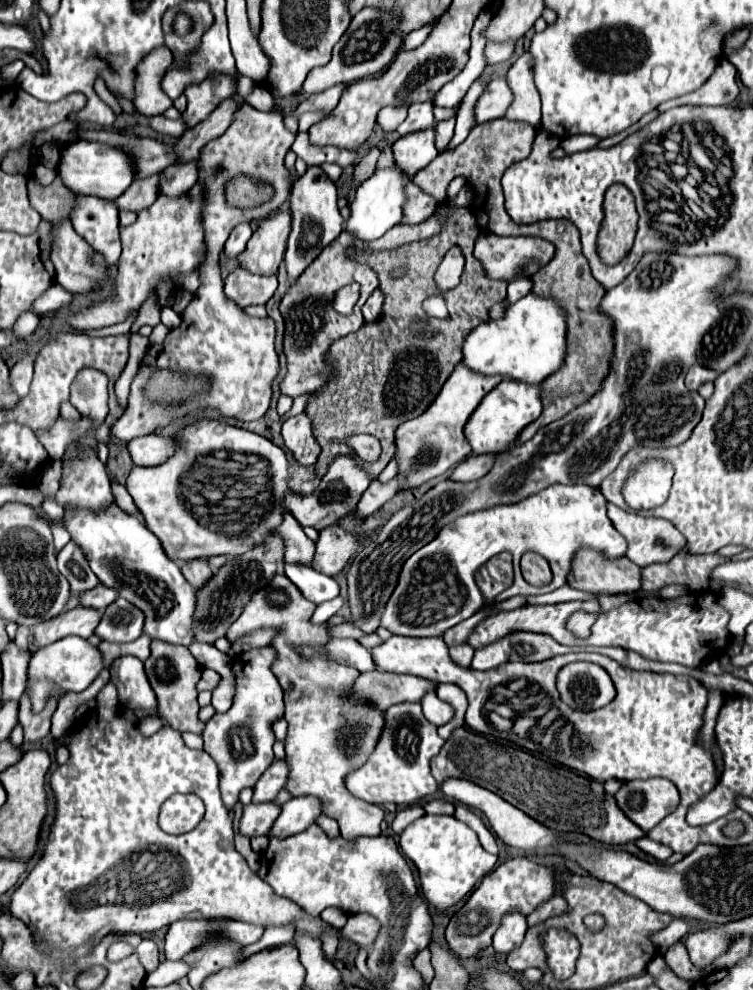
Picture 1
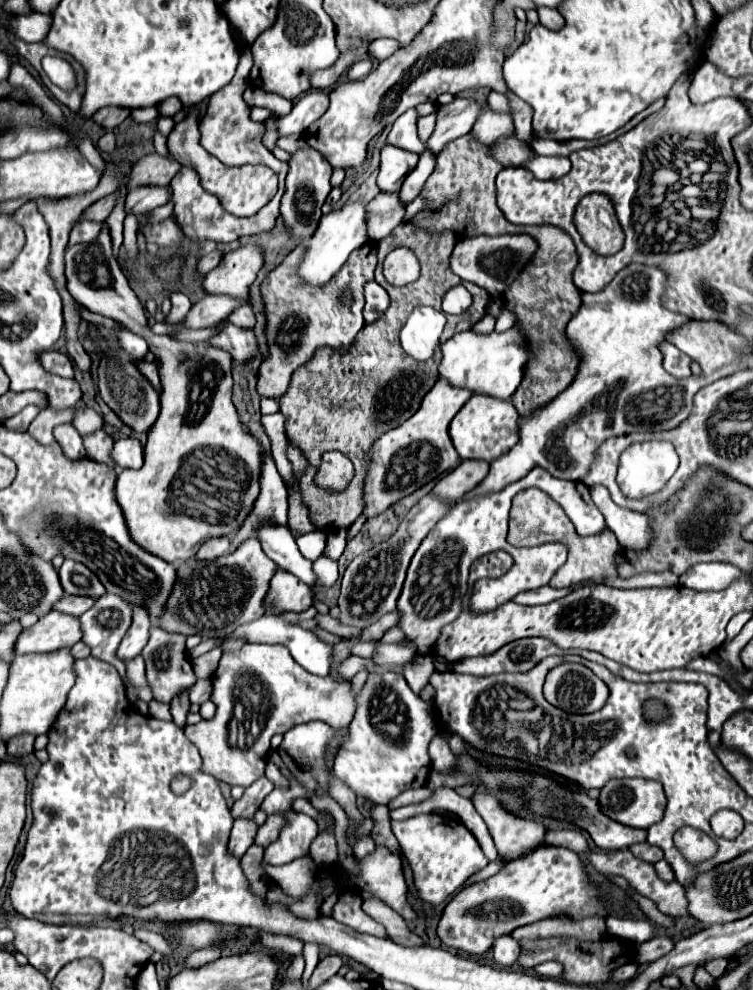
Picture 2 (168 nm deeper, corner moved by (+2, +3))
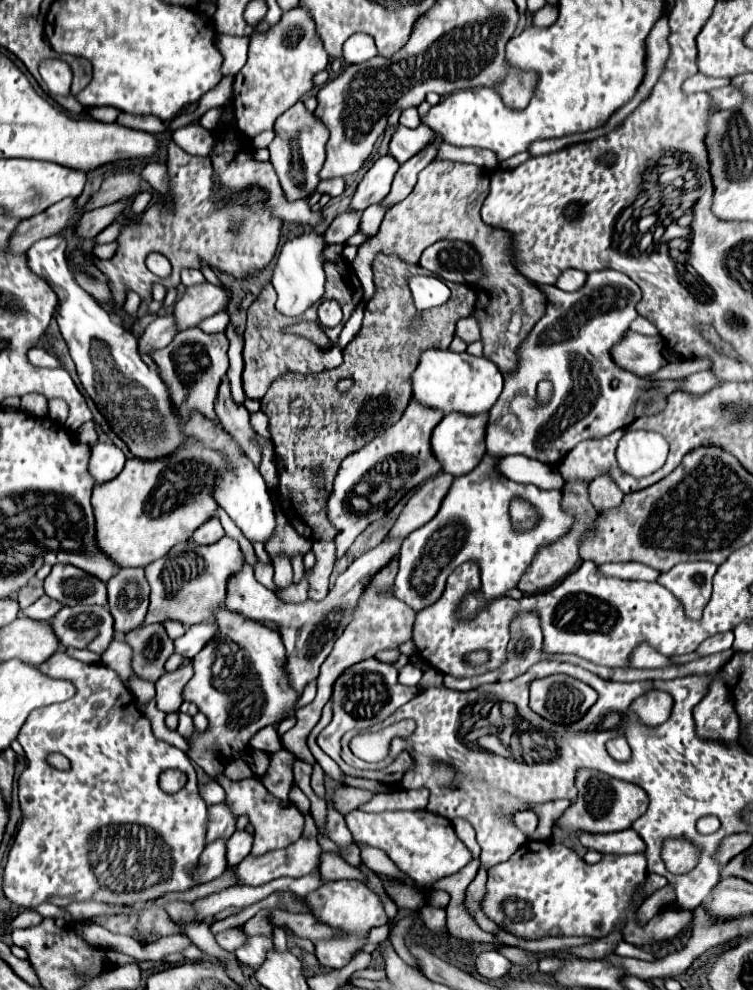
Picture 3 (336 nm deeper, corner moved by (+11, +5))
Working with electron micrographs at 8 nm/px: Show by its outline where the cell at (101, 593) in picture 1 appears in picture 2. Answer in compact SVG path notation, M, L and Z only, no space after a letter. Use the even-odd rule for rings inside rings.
M64 595L56 605L52 605L52 611L60 611L66 615L80 617L84 611L88 611L94 605L92 597L76 597L76 595Z

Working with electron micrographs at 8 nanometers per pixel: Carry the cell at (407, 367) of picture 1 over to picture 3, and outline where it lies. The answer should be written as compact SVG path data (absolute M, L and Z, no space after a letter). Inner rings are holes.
M377 255L371 267L373 267L373 277L375 277L375 295L365 305L365 319L363 319L361 331L355 335L355 339L343 351L343 355L345 355L343 365L329 369L329 371L321 371L317 375L313 375L313 373L311 375L285 373L277 381L273 381L267 395L261 399L261 411L265 411L265 407L267 407L265 413L269 415L269 429L273 433L277 471L279 471L279 487L287 489L287 493L289 493L287 503L281 501L281 505L283 505L293 529L309 541L317 541L317 539L329 541L337 535L337 529L331 525L331 521L327 517L327 497L331 493L329 483L335 481L335 475L337 475L341 461L349 453L359 451L365 443L375 439L381 433L381 427L385 431L389 425L393 425L395 421L401 419L401 415L411 399L411 393L413 393L411 375L419 363L421 353L427 351L427 347L447 347L453 341L457 321L471 315L475 309L477 297L469 285L447 283L447 287L451 289L449 301L441 307L433 307L433 309L423 311L425 325L419 329L419 333L411 333L409 323L411 323L413 313L417 309L415 309L411 291L407 291L407 279L411 275L423 275L427 271L421 269L421 265L411 265L395 255ZM341 379L353 381L353 387L345 393L341 393L337 389L337 383ZM315 467L323 469L323 475L327 481L327 489L323 489L323 491L315 489L315 475L313 475Z

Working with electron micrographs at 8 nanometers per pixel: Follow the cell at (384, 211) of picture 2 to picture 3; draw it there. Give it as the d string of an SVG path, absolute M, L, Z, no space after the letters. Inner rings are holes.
M345 211L345 213L337 215L333 219L333 223L329 225L329 229L325 231L327 233L327 245L345 243L349 237L359 233L359 225L361 225L361 213L359 211Z

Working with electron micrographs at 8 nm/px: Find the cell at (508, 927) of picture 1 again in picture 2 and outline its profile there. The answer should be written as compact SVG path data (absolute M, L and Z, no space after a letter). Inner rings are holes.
M502 935L494 941L492 953L494 953L496 965L512 967L518 961L518 955L520 955L520 943L516 939L512 939L510 935Z

